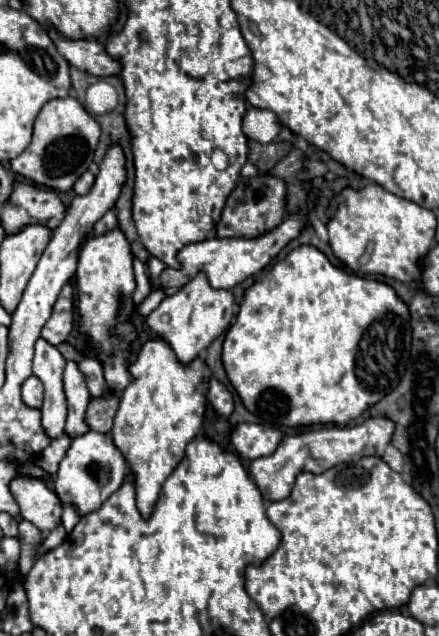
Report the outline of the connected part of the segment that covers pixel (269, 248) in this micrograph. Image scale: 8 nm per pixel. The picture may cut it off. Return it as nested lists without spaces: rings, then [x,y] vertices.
[[[287,216],[283,220],[281,226],[277,226],[275,230],[253,238],[253,240],[245,240],[245,238],[227,238],[227,240],[219,240],[219,238],[211,238],[205,242],[197,242],[197,244],[189,244],[185,248],[179,250],[179,268],[165,268],[163,276],[167,276],[167,284],[161,286],[161,290],[171,296],[175,294],[179,288],[183,288],[197,272],[205,272],[211,288],[215,290],[233,290],[239,282],[243,282],[245,278],[253,276],[255,272],[263,270],[277,254],[279,250],[293,238],[297,238],[303,230],[303,218],[301,216]]]

